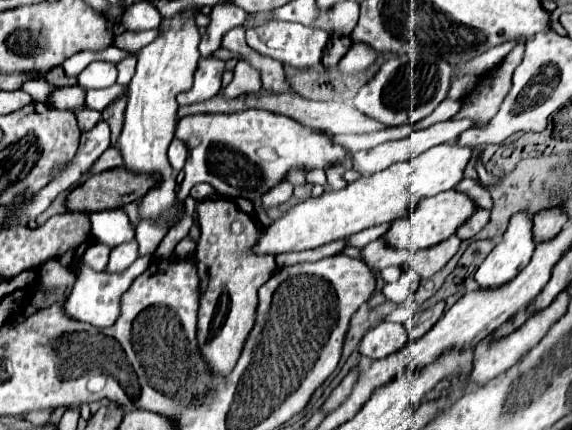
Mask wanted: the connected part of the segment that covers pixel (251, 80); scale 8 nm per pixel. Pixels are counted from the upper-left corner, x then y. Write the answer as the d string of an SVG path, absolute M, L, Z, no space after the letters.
M239 59L235 65L235 77L233 81L223 87L223 97L227 99L235 99L237 95L241 95L243 91L253 91L257 93L261 89L261 79L259 79L259 71L255 71L247 61Z

